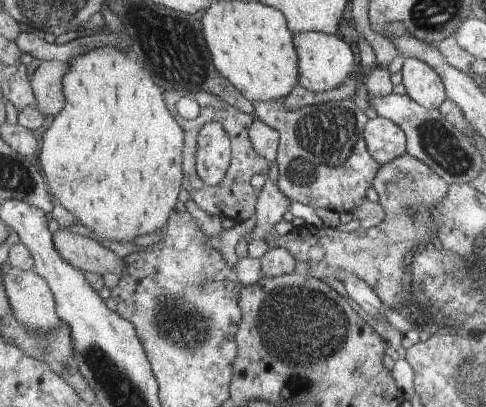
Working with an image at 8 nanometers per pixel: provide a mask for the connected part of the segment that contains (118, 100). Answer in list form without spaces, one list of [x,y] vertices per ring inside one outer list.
[[[104,46],[92,49],[86,54],[77,56],[71,63],[64,77],[64,94],[66,104],[64,110],[54,117],[52,124],[40,134],[41,146],[37,155],[38,163],[44,172],[50,191],[57,201],[63,204],[85,228],[102,235],[102,239],[115,239],[122,242],[131,242],[133,237],[145,233],[159,232],[168,222],[173,213],[179,193],[181,193],[184,179],[184,149],[186,146],[186,131],[177,121],[176,115],[171,111],[164,96],[164,89],[156,83],[150,71],[141,63],[136,56],[129,51],[123,51],[114,46]]]

